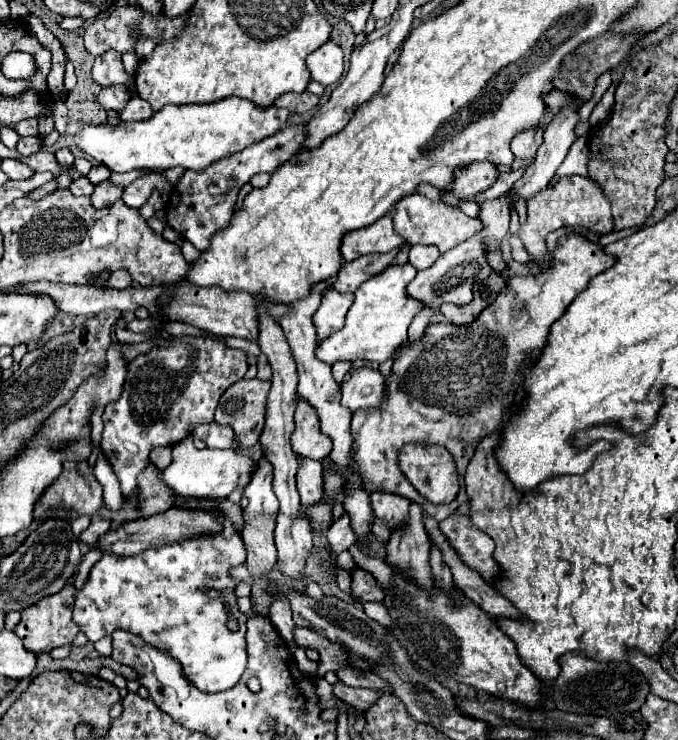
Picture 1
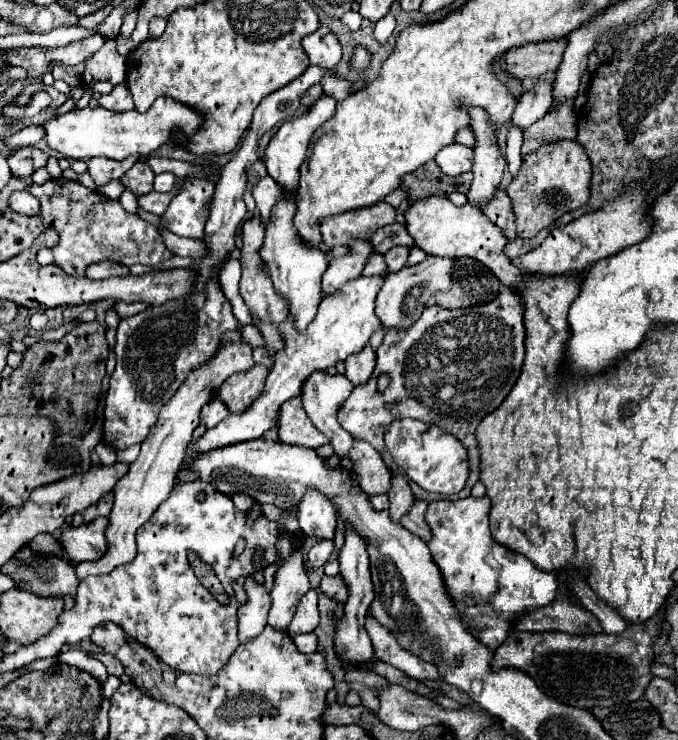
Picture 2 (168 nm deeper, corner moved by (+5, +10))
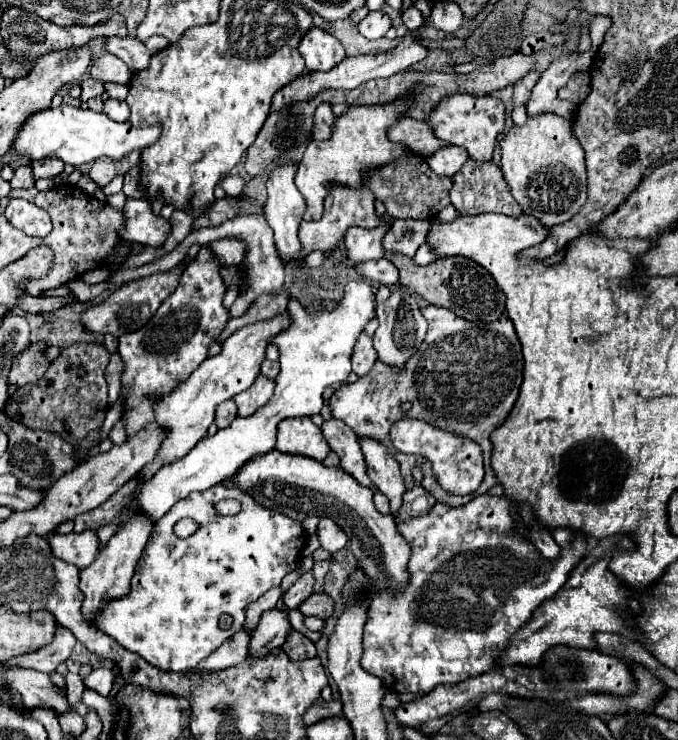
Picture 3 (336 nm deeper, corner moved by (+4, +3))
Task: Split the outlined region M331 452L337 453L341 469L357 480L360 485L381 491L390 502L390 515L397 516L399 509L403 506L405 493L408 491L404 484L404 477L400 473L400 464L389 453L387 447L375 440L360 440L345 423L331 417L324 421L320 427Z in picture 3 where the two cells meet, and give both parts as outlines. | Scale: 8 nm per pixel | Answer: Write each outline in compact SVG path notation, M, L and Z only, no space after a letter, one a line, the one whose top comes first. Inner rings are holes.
M331 417L320 427L331 452L337 453L341 469L357 480L360 485L374 488L368 475L367 462L363 456L360 439L345 423Z
M360 440L360 445L367 462L369 478L374 483L373 489L388 497L390 515L397 516L408 491L400 473L400 464L389 453L388 448L378 441Z

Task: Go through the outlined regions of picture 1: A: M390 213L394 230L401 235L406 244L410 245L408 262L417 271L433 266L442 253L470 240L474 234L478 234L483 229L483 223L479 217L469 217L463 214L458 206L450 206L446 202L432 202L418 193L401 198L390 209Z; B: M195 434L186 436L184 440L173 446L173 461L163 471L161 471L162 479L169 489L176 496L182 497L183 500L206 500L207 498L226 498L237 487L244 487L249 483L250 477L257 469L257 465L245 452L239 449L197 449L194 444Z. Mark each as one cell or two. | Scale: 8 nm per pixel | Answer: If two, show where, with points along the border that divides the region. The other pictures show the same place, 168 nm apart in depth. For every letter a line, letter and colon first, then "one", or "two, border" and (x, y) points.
A: two, border (410, 246), (413, 244), (431, 244), (441, 253)
B: one

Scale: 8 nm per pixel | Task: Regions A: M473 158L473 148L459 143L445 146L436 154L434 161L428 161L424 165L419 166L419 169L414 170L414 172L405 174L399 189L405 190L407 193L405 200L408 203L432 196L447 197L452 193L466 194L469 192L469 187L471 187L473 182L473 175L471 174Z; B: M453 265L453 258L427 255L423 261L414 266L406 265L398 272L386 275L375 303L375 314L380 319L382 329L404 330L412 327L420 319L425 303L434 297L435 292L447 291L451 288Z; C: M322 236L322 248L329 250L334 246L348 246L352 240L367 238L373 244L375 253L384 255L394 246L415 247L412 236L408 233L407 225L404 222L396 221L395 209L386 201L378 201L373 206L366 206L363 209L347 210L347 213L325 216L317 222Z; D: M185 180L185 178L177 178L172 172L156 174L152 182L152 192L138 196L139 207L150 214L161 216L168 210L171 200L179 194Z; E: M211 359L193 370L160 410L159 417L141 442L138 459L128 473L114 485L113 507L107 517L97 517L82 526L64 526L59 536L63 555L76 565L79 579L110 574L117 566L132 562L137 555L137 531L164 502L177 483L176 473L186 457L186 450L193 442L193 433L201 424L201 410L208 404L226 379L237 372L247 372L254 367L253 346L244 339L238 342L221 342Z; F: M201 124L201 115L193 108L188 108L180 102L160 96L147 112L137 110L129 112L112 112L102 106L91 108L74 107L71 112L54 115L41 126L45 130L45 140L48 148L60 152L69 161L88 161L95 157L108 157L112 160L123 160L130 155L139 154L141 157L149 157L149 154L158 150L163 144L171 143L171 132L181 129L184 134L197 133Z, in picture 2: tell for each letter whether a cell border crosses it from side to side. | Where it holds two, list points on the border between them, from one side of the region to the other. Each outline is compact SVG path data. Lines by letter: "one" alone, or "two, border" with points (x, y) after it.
A: two, border (434, 160), (437, 166), (449, 176), (470, 171)
B: one
C: two, border (395, 221), (380, 227), (368, 238)
D: two, border (177, 178), (170, 190), (165, 192), (153, 190)
E: two, border (107, 516), (104, 553), (98, 559), (80, 561), (77, 565)
F: one

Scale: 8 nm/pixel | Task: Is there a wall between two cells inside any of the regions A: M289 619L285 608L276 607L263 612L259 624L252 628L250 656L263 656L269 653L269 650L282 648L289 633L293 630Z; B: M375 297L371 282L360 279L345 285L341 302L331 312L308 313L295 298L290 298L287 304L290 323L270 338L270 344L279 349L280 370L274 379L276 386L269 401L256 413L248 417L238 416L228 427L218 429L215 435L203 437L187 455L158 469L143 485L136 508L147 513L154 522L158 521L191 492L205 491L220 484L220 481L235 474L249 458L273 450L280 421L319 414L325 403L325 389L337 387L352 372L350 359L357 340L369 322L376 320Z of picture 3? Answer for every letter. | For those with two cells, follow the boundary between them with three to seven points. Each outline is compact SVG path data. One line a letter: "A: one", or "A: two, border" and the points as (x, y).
A: one
B: one

